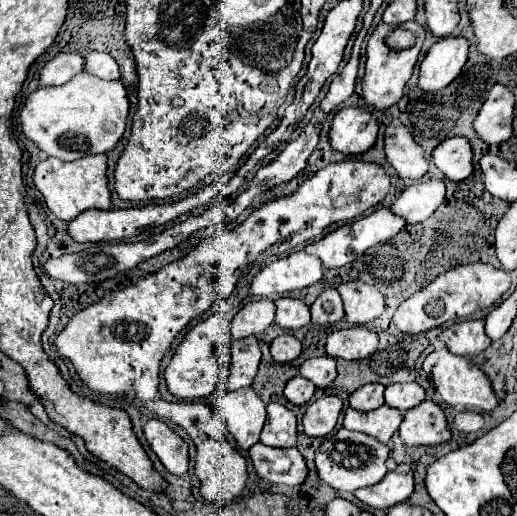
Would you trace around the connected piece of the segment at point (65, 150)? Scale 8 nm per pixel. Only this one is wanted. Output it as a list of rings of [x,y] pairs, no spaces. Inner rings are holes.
[[[86,71],[60,87],[40,87],[30,93],[20,113],[24,135],[48,157],[76,161],[96,153],[108,153],[116,147],[126,129],[128,93],[122,81],[104,81]]]

